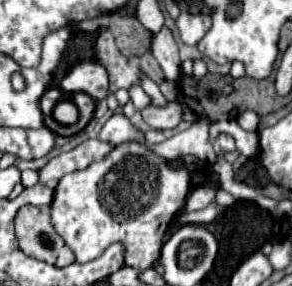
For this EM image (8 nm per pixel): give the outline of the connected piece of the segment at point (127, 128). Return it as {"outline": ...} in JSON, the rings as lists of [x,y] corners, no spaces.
{"outline":[[[114,113],[114,115],[104,123],[98,139],[100,139],[100,141],[106,141],[106,143],[110,143],[110,145],[120,145],[120,143],[132,141],[132,139],[144,143],[142,133],[140,133],[138,129],[134,129],[132,123],[130,123],[124,115],[120,115],[120,113]]]}

